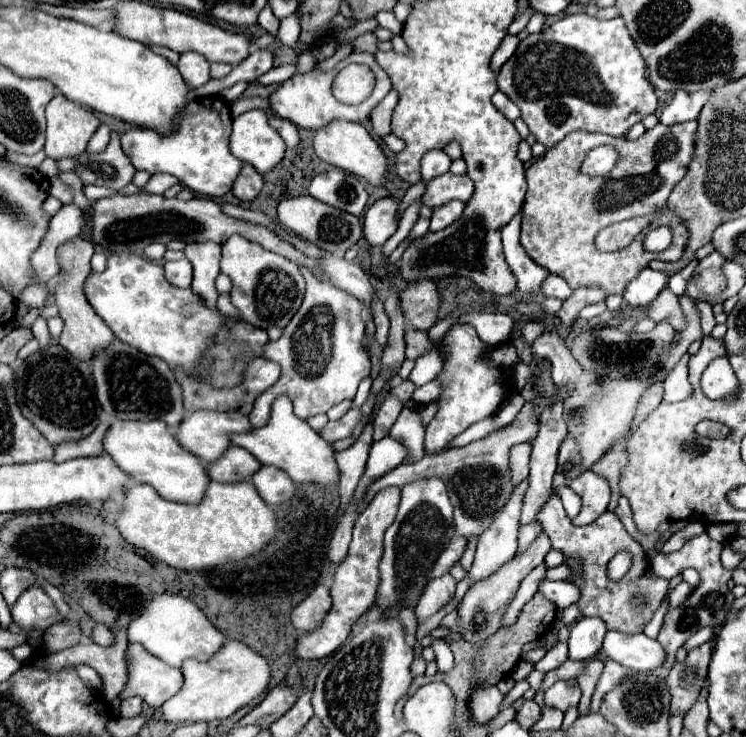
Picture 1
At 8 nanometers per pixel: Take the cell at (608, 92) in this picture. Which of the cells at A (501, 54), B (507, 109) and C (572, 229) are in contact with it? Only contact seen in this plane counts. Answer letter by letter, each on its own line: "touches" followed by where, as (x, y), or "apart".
A: touches (510, 57)
B: touches (511, 100)
C: touches (587, 131)

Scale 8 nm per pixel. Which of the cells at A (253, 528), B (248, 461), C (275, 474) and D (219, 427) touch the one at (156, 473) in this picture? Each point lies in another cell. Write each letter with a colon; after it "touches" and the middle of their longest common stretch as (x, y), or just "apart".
A: touches (173, 500)
B: touches (208, 472)
C: apart
D: touches (187, 448)

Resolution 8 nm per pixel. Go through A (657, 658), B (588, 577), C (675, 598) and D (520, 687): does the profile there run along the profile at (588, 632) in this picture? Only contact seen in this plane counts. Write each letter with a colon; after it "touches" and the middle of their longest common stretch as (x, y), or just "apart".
A: touches (603, 640)
B: touches (598, 618)
C: apart
D: apart

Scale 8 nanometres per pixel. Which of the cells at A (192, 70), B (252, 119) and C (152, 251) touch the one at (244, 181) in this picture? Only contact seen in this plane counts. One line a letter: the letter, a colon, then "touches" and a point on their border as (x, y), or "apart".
A: apart
B: touches (255, 168)
C: apart

